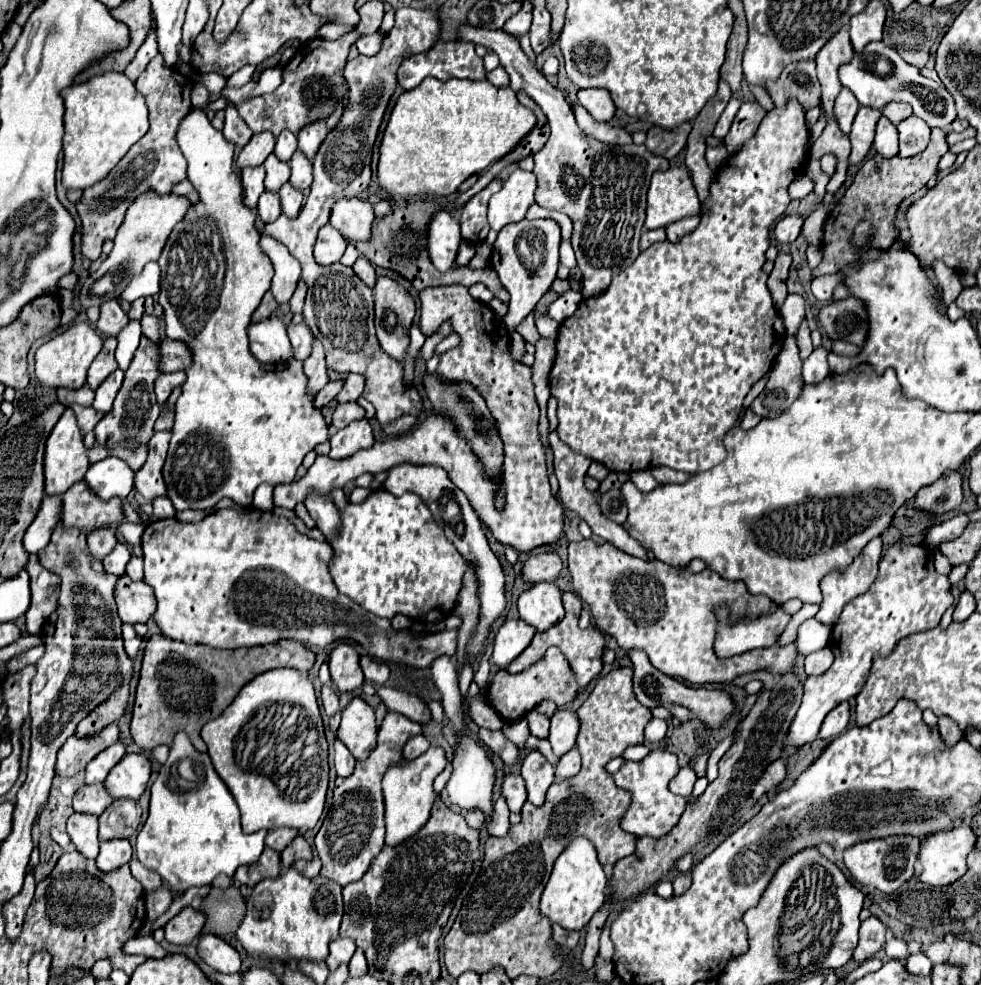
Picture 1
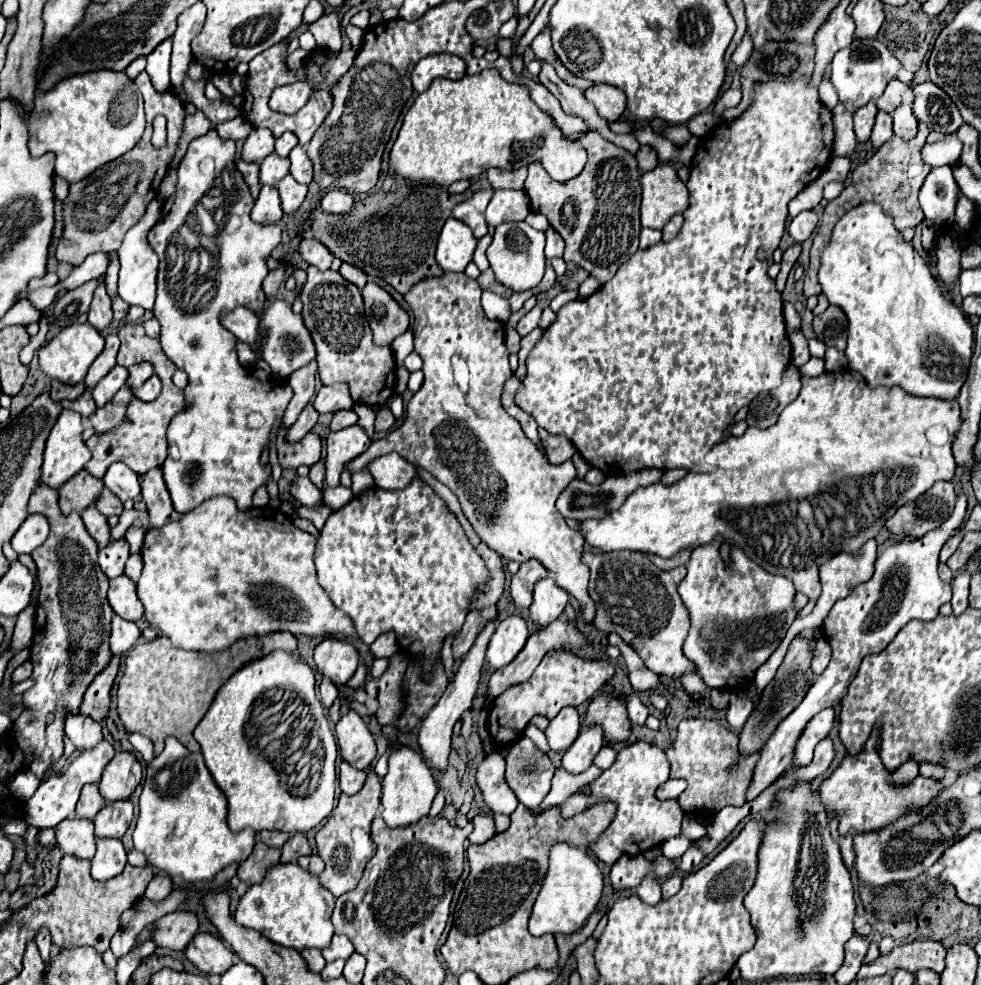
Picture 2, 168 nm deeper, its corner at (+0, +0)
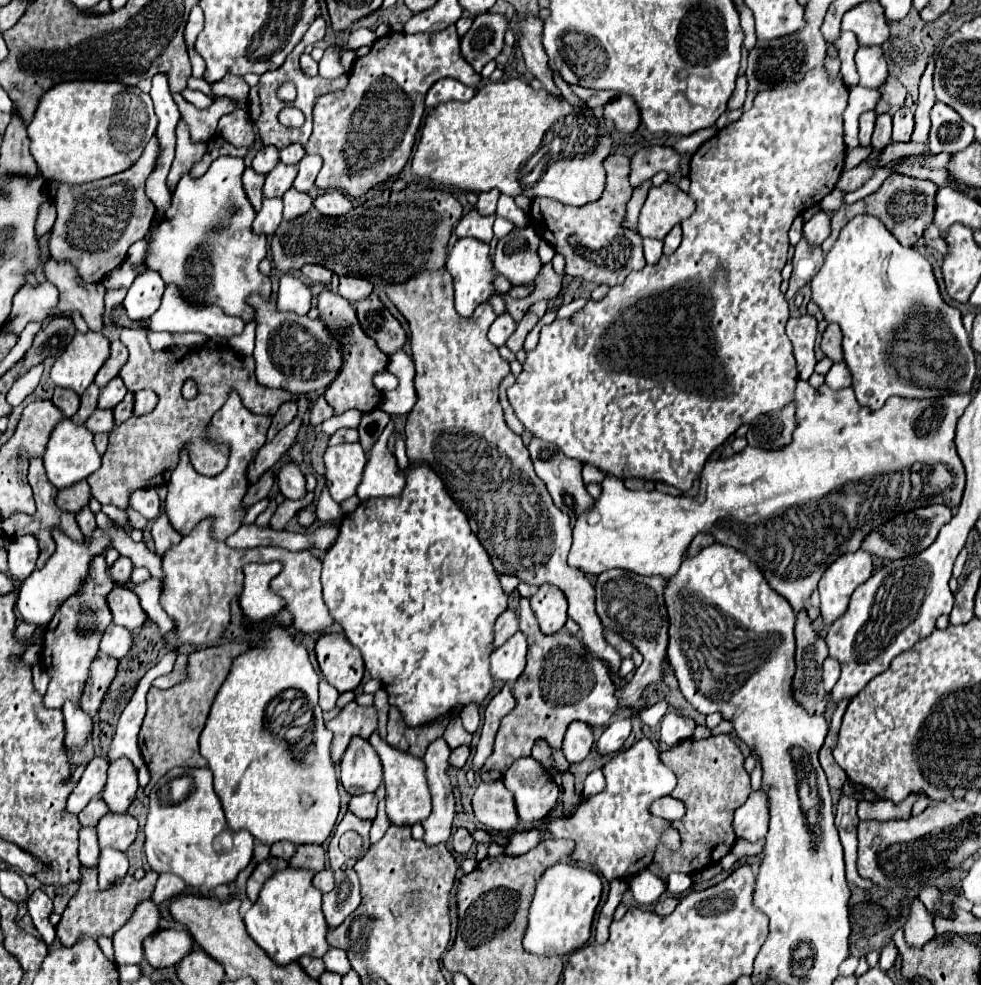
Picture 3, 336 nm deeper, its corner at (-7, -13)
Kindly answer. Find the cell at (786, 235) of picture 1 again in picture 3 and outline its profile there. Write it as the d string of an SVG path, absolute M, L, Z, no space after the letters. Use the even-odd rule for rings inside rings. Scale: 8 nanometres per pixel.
M819 210L805 226L803 226L803 234L807 236L807 240L811 244L821 244L827 236L829 236L829 216Z

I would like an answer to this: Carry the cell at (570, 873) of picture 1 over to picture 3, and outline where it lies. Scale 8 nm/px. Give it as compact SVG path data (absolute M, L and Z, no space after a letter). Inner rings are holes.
M567 862L549 866L535 886L527 916L527 930L523 936L523 948L539 956L565 956L585 946L591 936L591 924L595 908L601 900L601 890L601 878L587 868Z

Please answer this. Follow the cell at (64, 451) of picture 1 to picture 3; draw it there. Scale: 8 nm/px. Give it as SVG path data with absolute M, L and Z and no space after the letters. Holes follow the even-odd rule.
M63 418L55 430L51 430L51 438L43 452L47 478L57 488L67 488L79 480L85 480L89 474L93 474L101 466L101 456L95 450L93 434L85 426L75 426L71 420Z

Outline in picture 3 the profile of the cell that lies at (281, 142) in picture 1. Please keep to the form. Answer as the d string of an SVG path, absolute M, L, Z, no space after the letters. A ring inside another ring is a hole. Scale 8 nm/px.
M291 144L281 150L281 162L283 164L297 164L305 156L305 150L301 144Z

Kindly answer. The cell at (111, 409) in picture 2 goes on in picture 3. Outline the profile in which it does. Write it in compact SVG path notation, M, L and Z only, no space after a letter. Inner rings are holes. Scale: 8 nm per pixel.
M97 408L95 414L91 414L91 418L87 418L87 424L85 424L93 434L99 434L99 432L111 432L113 430L113 412L111 410L101 410Z

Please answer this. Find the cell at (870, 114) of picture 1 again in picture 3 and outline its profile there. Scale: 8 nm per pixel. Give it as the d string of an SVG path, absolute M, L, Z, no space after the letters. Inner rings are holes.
M873 110L863 112L859 116L859 142L861 142L861 146L869 146L871 144L873 128L875 128L875 112Z

